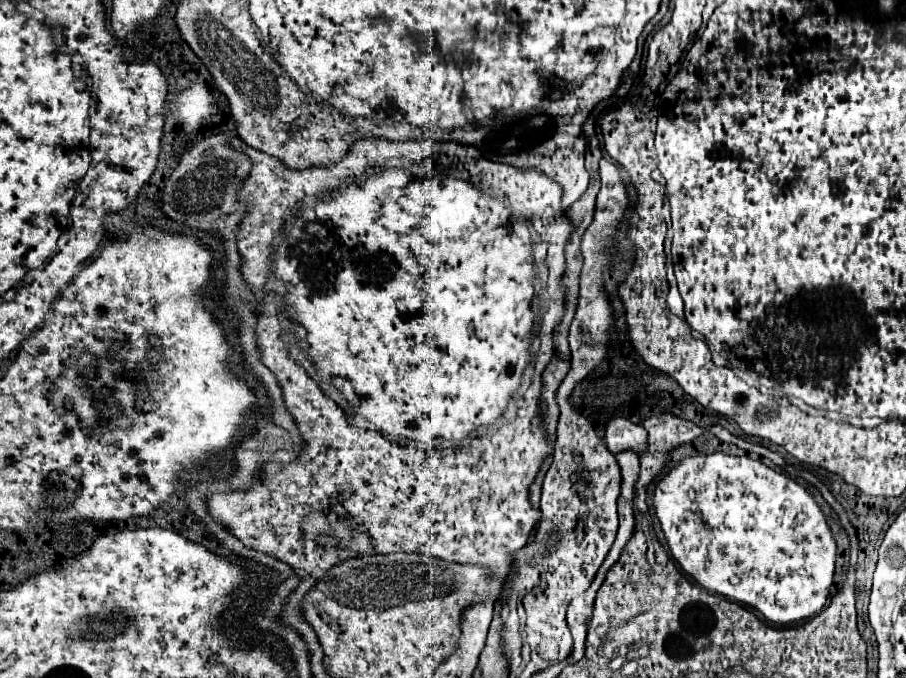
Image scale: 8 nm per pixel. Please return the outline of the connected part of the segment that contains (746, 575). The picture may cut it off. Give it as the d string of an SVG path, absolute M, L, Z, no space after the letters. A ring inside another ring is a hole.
M699 454L699 456L687 456L681 462L677 462L669 472L663 474L663 478L657 482L655 492L653 492L653 508L655 508L655 516L659 518L661 530L665 534L667 546L671 556L679 562L679 566L695 578L695 582L699 582L705 590L709 590L711 594L721 594L725 598L737 600L741 604L753 606L757 612L761 612L765 616L765 620L769 620L775 626L789 626L793 622L801 622L801 620L809 620L811 616L815 616L817 612L823 610L829 590L833 586L833 574L835 574L835 560L837 560L837 542L833 538L833 530L827 524L827 518L823 514L823 510L819 508L819 504L815 502L813 494L801 486L794 478L789 478L781 472L771 470L761 460L749 458L749 456L729 456L729 454Z

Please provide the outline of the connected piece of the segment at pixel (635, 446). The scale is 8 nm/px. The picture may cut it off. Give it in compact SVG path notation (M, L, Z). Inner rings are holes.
M615 416L605 424L605 444L607 450L621 452L625 448L635 450L637 454L647 448L647 432L643 426L629 422L623 416Z

